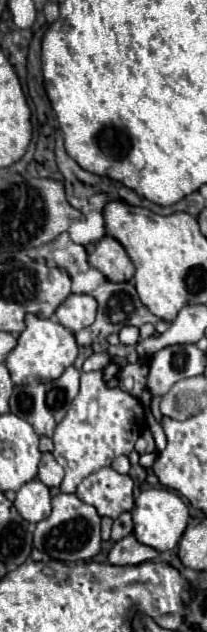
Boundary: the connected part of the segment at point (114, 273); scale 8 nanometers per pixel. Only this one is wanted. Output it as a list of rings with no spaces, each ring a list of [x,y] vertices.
[[[104,236],[100,242],[96,242],[88,262],[98,268],[110,282],[128,282],[136,272],[124,246],[112,236]]]

